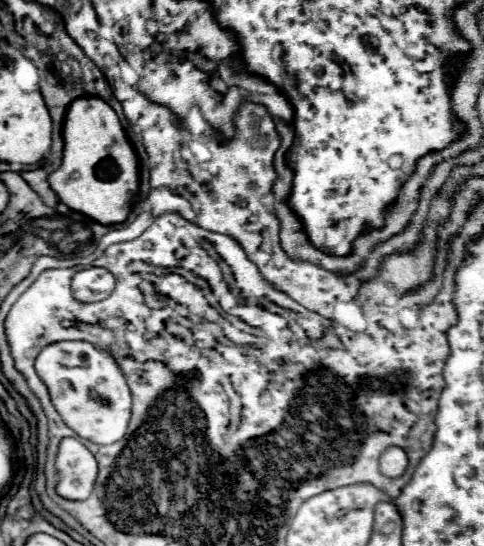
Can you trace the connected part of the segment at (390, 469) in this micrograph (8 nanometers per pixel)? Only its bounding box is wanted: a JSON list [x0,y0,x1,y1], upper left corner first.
[380,447,408,477]

